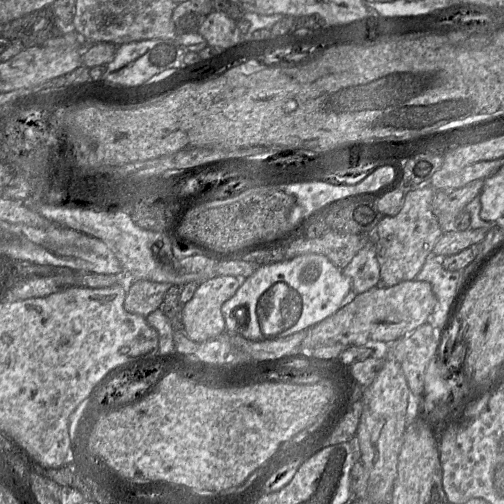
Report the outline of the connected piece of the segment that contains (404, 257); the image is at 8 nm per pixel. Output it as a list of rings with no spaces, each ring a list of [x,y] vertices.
[[[429,185],[419,187],[405,194],[403,206],[395,216],[384,216],[378,223],[372,242],[380,266],[381,285],[394,286],[403,281],[415,280],[427,257],[443,234],[438,219],[432,211],[435,189]]]

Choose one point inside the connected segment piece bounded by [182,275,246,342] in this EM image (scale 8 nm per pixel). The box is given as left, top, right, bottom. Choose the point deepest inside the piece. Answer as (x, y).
(202, 319)

